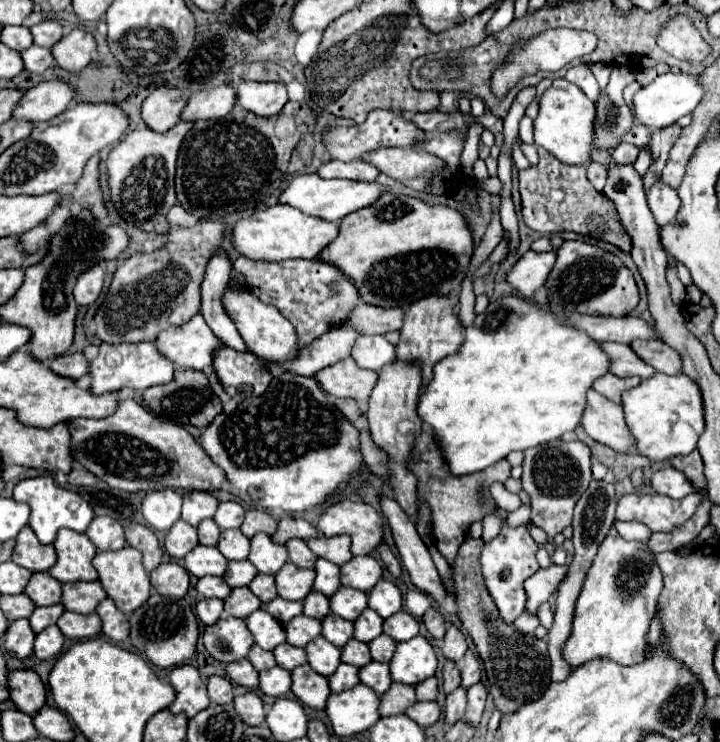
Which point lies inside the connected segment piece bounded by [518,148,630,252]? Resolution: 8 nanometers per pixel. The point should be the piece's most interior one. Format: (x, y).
(555, 196)

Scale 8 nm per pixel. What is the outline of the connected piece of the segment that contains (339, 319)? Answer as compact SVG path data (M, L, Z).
M238 256L232 268L246 276L248 290L258 300L276 306L292 322L302 346L314 342L316 338L320 338L320 334L342 326L352 308L362 304L360 294L356 294L356 286L352 286L352 282L348 282L348 278L344 278L340 270L336 270L336 266L320 262L320 258L292 258L288 262L252 262L250 258Z

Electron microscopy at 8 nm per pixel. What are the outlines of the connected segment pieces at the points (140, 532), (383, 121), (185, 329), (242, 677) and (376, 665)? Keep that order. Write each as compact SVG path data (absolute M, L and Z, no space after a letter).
M130 524L124 528L126 544L142 552L142 562L146 572L152 572L162 562L162 550L156 534L144 524Z
M372 110L362 124L356 124L350 128L334 128L324 136L326 148L332 154L332 158L342 162L364 158L378 148L416 148L426 140L428 136L424 134L424 130L420 130L418 126L412 126L410 120L406 120L400 112L394 112L394 110Z
M196 314L186 324L160 332L156 346L178 368L208 370L212 366L212 354L224 344L212 334L202 314Z
M246 658L226 664L224 670L226 670L226 678L230 678L234 684L246 686L248 690L258 688L258 672L254 670L254 666Z
M370 662L370 664L362 666L358 676L360 676L360 682L364 682L372 690L376 690L376 694L384 694L392 684L388 664L382 664L382 662Z

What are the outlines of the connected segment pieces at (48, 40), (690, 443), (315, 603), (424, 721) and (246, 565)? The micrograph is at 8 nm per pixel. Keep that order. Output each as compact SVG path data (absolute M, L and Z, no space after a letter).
M46 20L46 22L40 22L40 24L32 26L30 32L32 32L32 36L34 36L34 44L36 44L36 46L50 48L50 46L54 46L54 44L62 38L64 28L62 28L58 22Z
M654 374L642 380L640 386L624 392L622 406L626 424L632 436L638 440L638 452L654 462L668 460L672 456L688 454L696 450L698 438L704 432L704 400L696 380L680 374Z
M312 590L306 598L304 598L304 614L310 618L318 618L322 620L326 614L330 612L330 602L324 594Z
M416 702L406 710L406 716L416 720L418 726L432 726L440 718L440 708L436 702Z
M240 560L240 562L230 562L222 578L230 588L236 588L236 586L248 586L256 574L258 570L248 560Z

